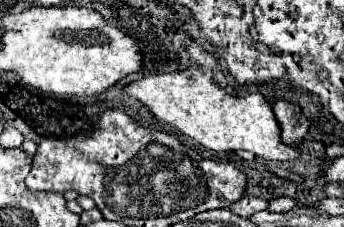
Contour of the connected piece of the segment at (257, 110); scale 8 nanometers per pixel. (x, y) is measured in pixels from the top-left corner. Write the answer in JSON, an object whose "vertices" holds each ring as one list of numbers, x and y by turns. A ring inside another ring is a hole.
{"vertices":[[189,67,177,73,145,77,127,85,125,91,137,97,143,105,147,105,157,119,173,125,183,135,193,137,197,143,201,143,211,151,247,149,263,159,273,161,293,161,301,155,299,143,297,145,283,143,281,127,275,119,273,107,265,101,261,93,245,97,229,95,213,81,209,69]]}

